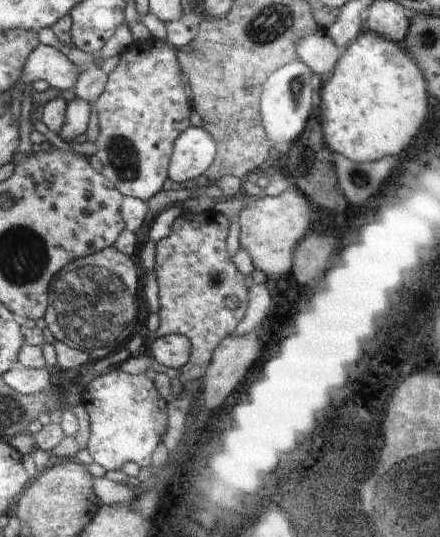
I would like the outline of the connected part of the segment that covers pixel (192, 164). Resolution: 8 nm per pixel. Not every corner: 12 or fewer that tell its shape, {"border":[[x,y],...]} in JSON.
{"border":[[189,127],[175,143],[169,178],[203,179],[217,160],[210,132]]}

